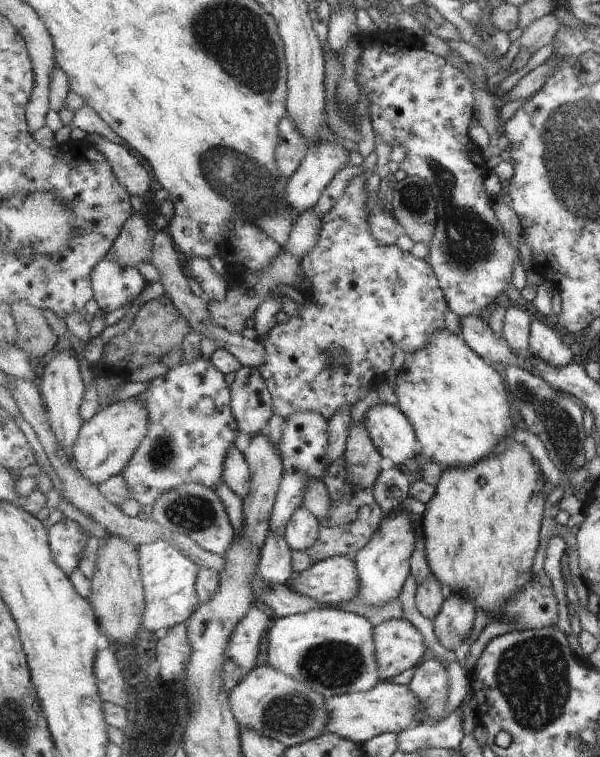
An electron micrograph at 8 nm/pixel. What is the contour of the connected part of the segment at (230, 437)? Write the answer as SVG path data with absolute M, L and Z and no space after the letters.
M199 356L190 364L170 368L163 376L149 381L148 389L137 398L144 401L149 412L149 433L143 440L128 468L121 474L127 482L134 499L141 505L155 505L168 491L183 484L203 484L217 491L224 484L225 462L239 435L239 424L233 413L232 390L211 359Z

